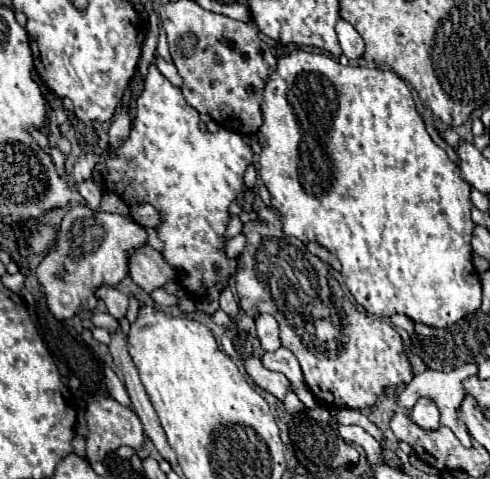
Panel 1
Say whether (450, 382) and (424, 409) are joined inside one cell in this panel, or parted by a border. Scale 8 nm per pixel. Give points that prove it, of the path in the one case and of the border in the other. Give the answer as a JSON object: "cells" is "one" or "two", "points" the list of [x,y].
{"cells":"two","points":[[412,410],[419,397],[430,397],[433,401],[435,401],[437,407],[439,408],[440,424]]}

